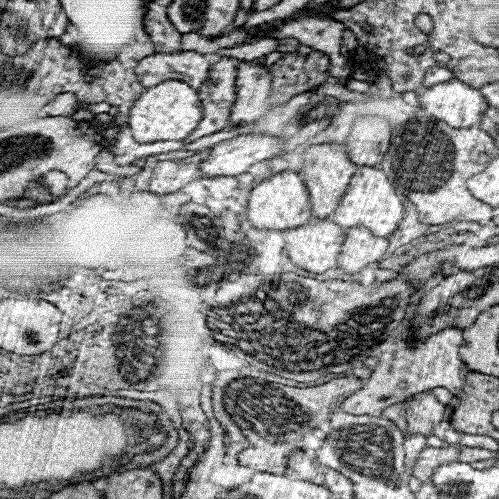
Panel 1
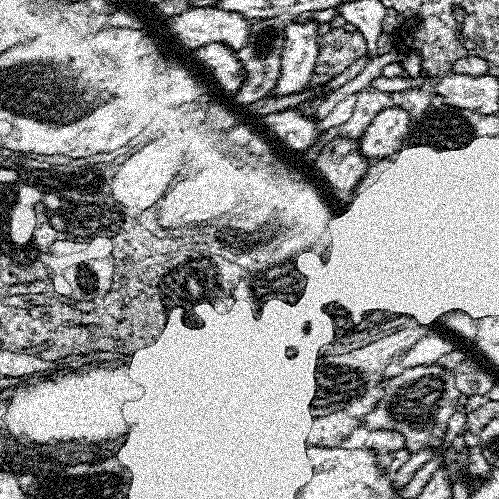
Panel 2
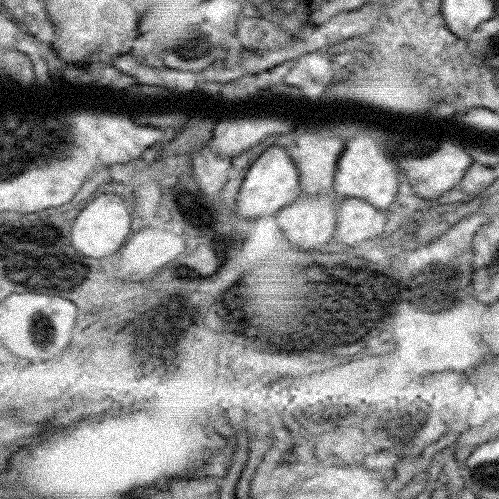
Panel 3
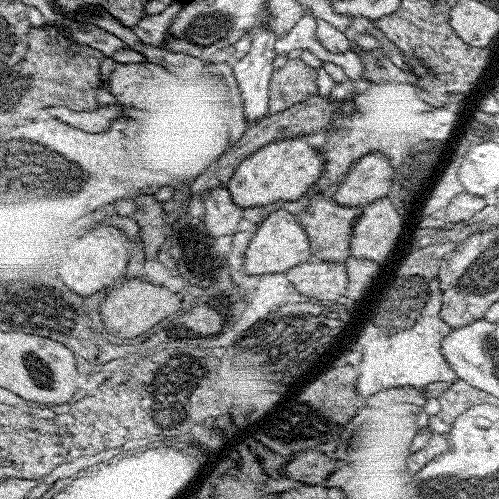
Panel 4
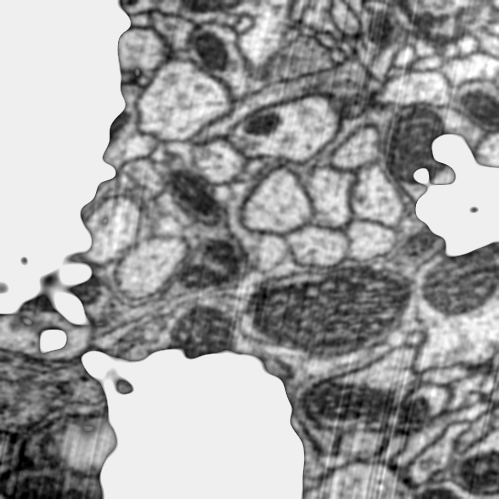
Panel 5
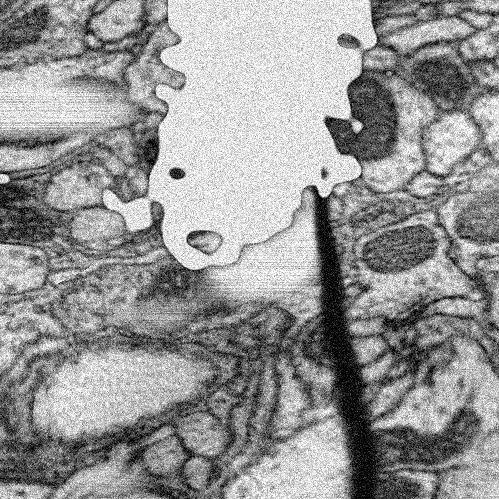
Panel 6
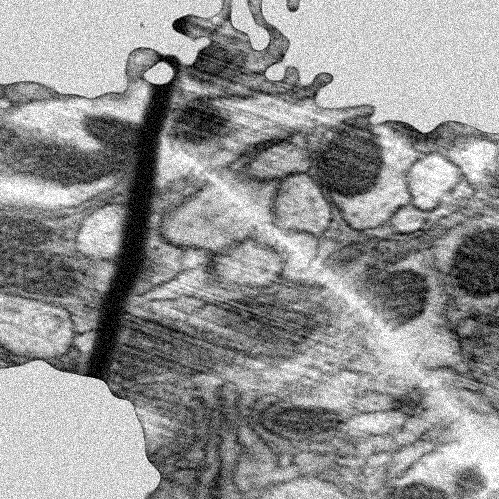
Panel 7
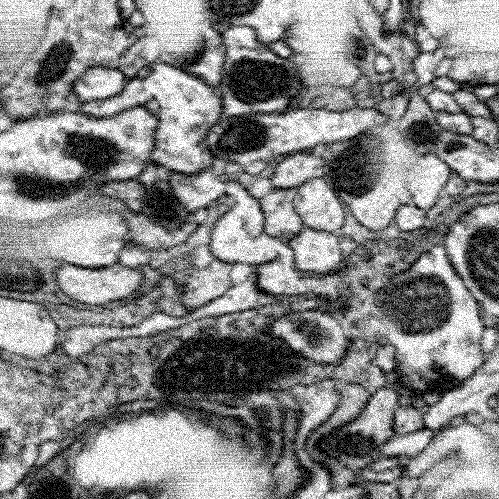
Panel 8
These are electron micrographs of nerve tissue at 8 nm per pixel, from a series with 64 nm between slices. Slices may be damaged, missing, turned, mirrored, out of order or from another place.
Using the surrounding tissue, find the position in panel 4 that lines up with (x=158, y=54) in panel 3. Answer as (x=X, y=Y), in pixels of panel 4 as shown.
(x=165, y=38)

